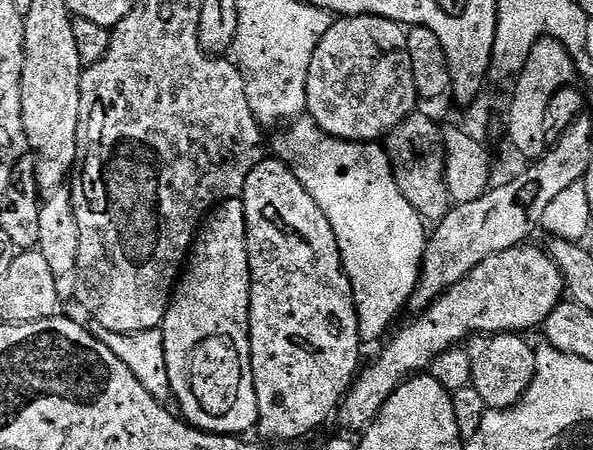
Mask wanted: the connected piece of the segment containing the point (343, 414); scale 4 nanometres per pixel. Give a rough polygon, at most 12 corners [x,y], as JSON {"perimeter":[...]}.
{"perimeter":[[533,244],[482,260],[357,373],[363,432],[400,383],[481,334],[543,327],[564,277]]}

